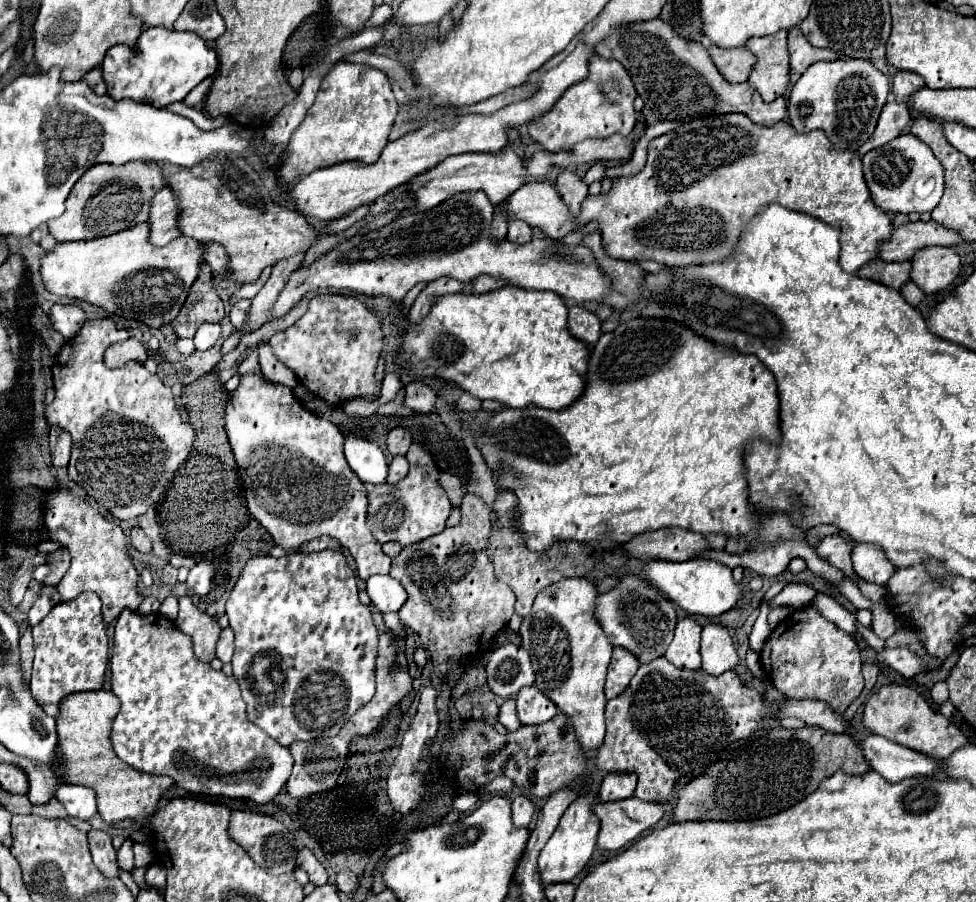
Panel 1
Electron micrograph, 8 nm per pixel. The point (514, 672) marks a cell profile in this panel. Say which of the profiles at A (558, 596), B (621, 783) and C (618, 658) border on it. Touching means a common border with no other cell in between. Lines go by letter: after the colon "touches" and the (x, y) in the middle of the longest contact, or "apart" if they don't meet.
A: touches (530, 661)
B: apart
C: apart

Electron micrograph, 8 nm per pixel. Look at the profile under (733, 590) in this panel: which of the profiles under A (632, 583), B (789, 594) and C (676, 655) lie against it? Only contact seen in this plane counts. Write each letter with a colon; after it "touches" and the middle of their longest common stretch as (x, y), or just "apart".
A: touches (660, 591)
B: apart
C: touches (691, 615)

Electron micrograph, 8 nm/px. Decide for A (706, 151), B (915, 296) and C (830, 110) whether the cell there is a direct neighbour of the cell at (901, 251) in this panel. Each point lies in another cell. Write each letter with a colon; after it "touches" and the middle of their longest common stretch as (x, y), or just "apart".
A: touches (883, 241)
B: apart
C: apart

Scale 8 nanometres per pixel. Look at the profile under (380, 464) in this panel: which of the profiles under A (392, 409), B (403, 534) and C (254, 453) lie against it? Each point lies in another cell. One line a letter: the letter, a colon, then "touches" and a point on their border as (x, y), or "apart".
A: apart
B: touches (375, 483)
C: touches (348, 462)

